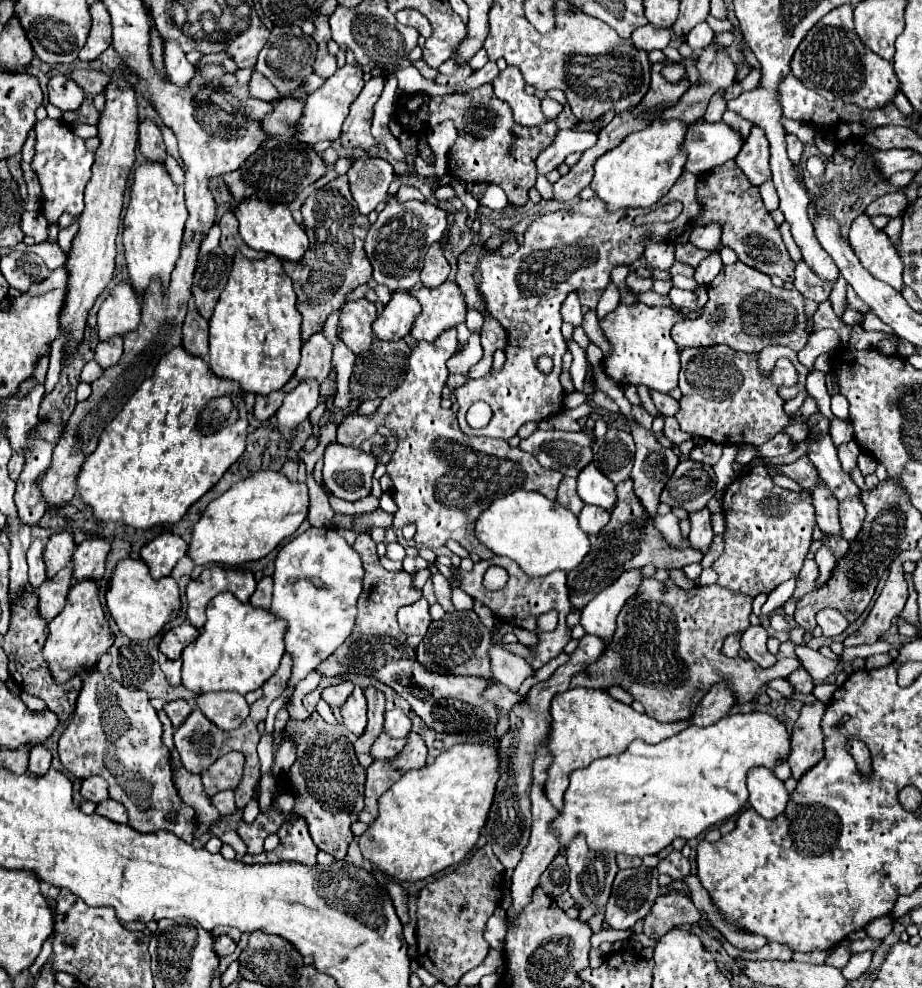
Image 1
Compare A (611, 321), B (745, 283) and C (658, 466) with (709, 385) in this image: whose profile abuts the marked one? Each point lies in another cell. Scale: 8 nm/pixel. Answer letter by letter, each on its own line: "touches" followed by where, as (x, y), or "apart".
A: touches (680, 368)
B: touches (722, 344)
C: apart

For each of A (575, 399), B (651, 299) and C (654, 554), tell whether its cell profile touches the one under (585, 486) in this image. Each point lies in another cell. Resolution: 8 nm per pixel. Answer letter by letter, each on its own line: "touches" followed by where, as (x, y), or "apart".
A: apart
B: apart
C: touches (615, 497)

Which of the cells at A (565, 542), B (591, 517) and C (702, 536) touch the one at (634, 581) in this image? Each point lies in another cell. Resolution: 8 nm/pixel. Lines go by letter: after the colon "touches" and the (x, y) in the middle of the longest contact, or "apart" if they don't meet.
A: apart
B: apart
C: apart

